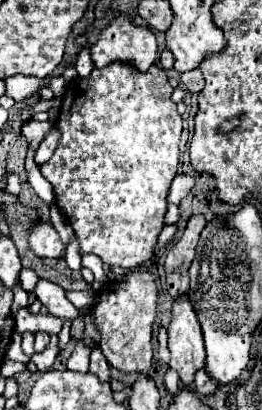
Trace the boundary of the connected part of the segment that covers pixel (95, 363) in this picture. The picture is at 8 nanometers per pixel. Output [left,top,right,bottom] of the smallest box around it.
[90,348,112,384]

